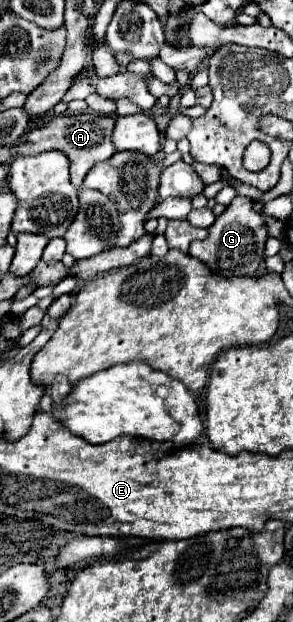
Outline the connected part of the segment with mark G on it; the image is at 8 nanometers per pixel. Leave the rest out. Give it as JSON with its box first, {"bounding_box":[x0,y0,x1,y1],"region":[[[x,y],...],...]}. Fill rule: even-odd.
{"bounding_box":[189,195,267,277],"region":[[[237,195],[233,203],[225,209],[225,213],[219,215],[215,223],[209,227],[209,237],[205,241],[195,241],[189,247],[189,255],[209,265],[209,269],[215,275],[239,277],[239,275],[247,275],[247,257],[253,257],[255,253],[263,253],[265,239],[267,239],[267,227],[263,215],[253,211],[251,199]]]}

